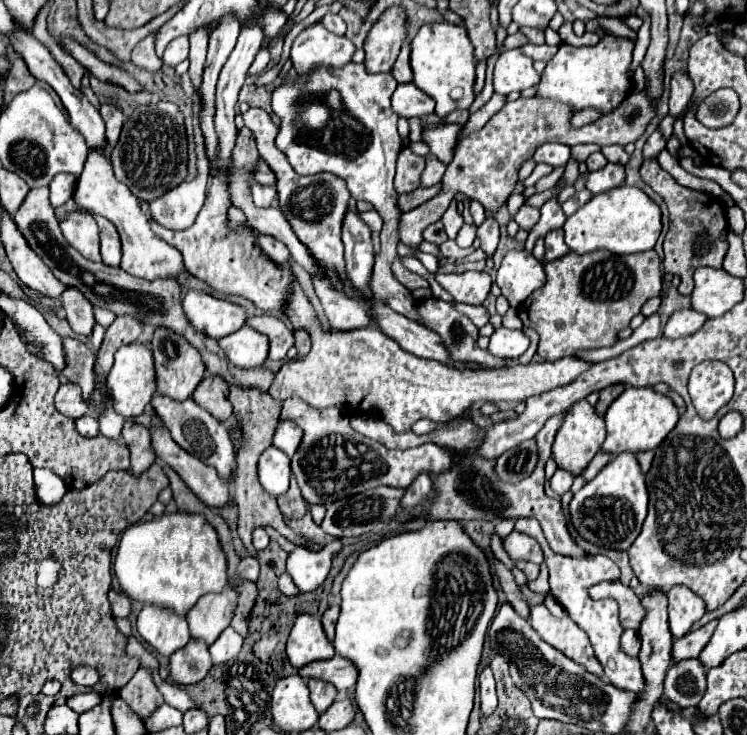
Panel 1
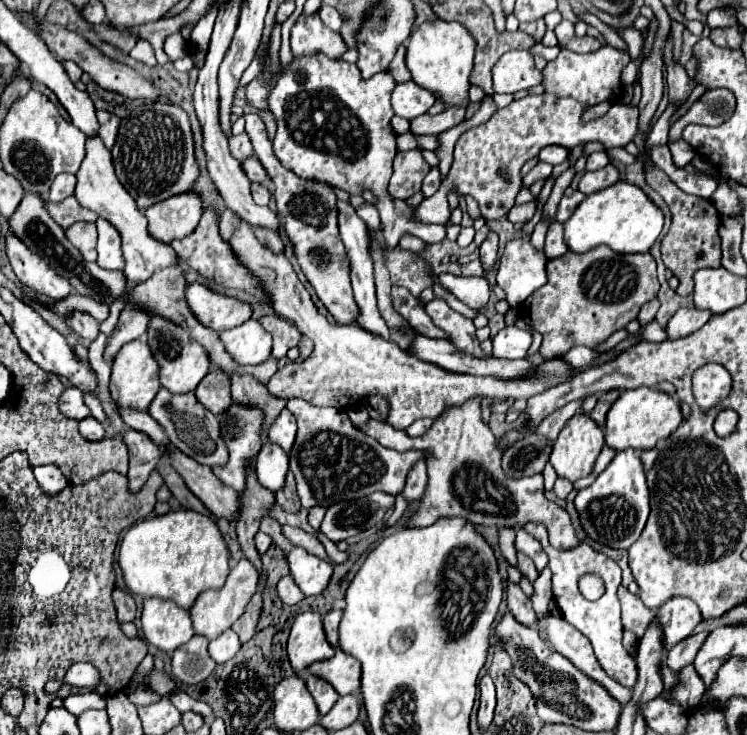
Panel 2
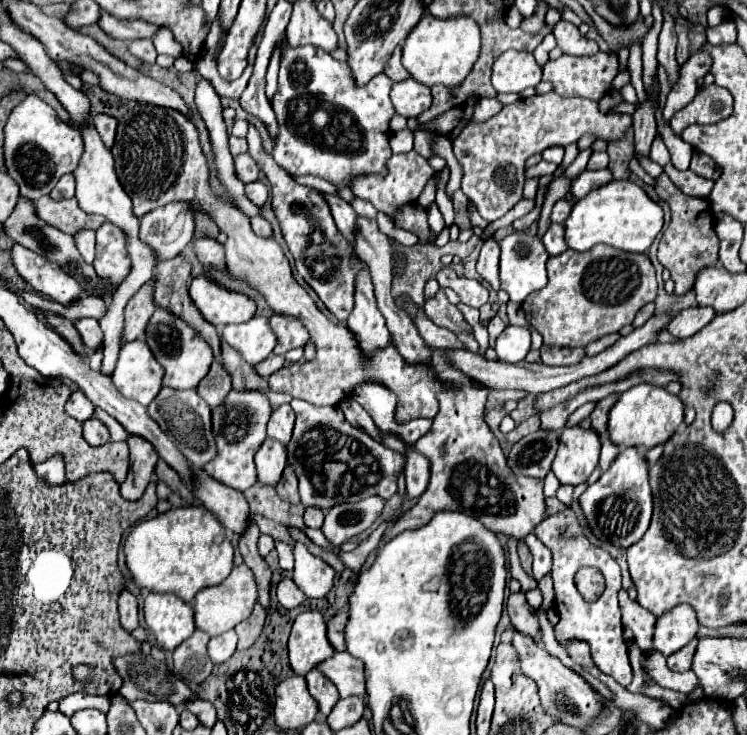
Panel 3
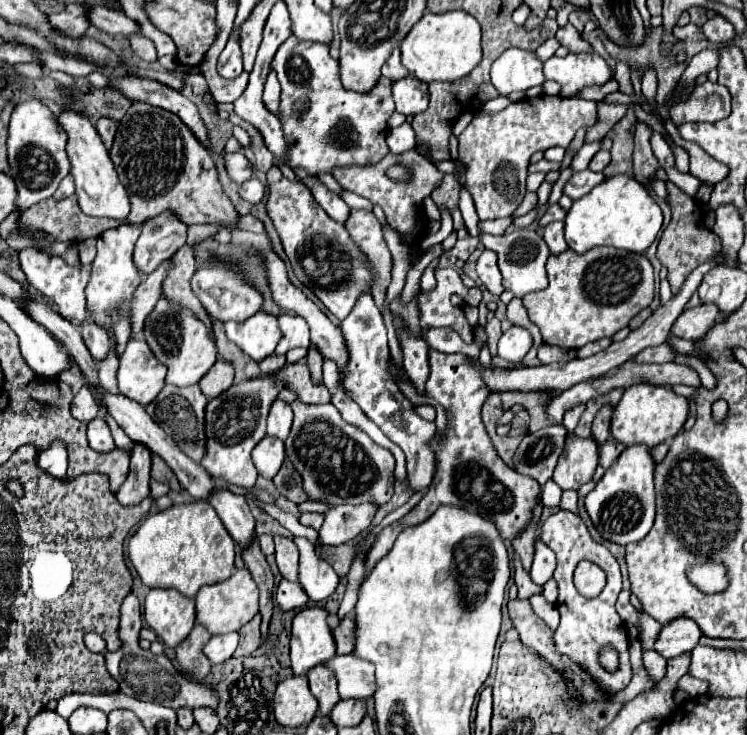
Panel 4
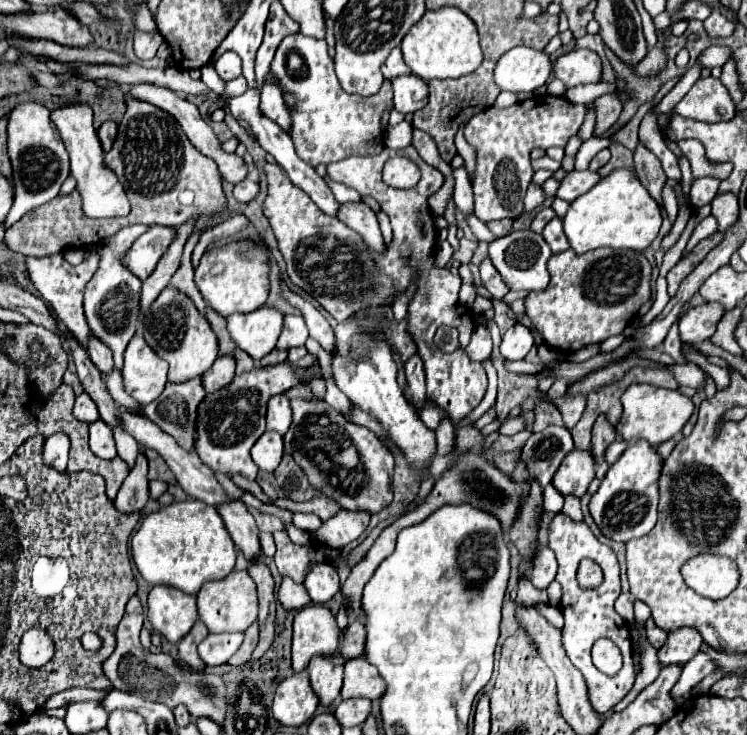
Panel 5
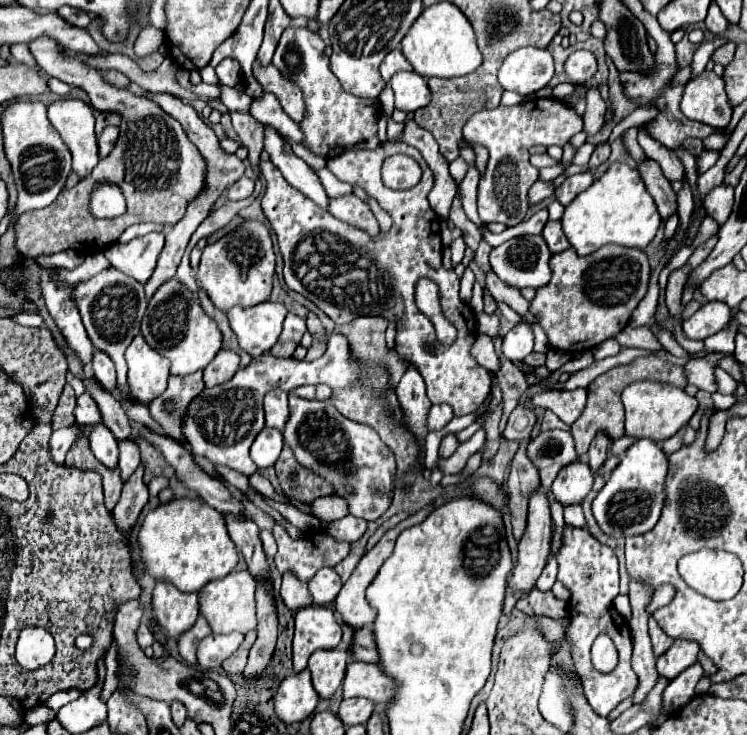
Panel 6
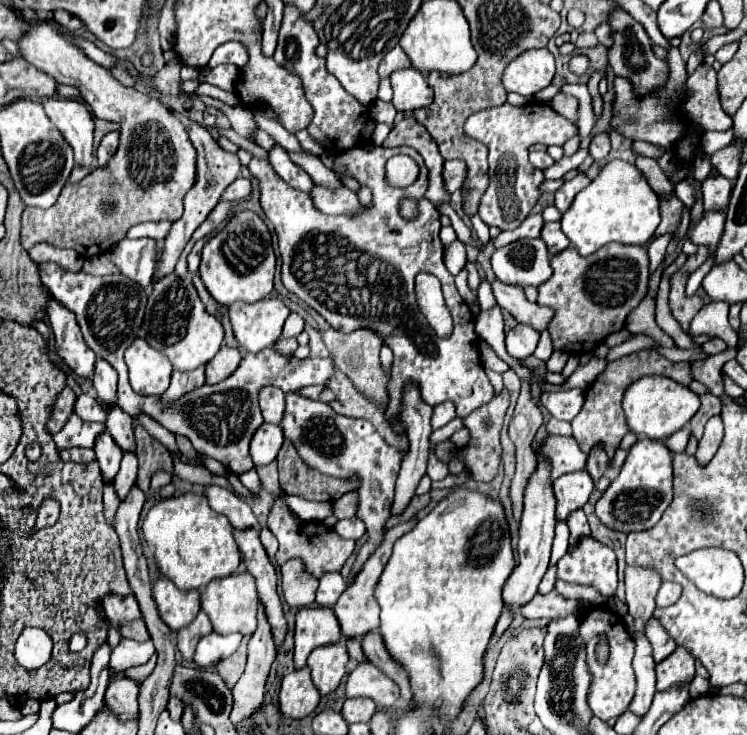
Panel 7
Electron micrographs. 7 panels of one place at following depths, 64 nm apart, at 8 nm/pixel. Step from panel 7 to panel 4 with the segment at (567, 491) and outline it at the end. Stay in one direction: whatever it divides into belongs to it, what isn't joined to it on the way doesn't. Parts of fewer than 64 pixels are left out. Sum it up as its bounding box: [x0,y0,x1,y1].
[554,434,598,490]

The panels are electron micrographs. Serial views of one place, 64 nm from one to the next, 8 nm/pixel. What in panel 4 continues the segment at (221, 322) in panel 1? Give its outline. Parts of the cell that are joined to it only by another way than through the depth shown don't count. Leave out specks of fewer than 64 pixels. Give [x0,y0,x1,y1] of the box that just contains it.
[192,260,262,322]

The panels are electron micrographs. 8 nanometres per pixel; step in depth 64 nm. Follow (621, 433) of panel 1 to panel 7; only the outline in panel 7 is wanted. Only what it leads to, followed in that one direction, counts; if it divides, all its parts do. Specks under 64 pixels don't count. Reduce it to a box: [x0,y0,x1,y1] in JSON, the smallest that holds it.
[622,376,700,440]

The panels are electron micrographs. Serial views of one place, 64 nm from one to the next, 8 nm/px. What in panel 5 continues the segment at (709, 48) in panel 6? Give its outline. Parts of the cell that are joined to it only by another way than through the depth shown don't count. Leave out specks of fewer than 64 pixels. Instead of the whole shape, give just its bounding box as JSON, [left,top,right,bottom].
[652,61,702,114]

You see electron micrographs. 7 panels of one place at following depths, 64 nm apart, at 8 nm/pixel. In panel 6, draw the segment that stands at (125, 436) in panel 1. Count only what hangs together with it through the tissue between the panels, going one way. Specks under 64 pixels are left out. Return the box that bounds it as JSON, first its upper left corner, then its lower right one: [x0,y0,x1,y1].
[112,464,148,532]

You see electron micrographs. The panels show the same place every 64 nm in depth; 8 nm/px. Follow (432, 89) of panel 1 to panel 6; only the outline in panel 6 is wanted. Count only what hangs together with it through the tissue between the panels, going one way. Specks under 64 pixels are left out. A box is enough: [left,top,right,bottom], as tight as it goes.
[402,2,482,78]

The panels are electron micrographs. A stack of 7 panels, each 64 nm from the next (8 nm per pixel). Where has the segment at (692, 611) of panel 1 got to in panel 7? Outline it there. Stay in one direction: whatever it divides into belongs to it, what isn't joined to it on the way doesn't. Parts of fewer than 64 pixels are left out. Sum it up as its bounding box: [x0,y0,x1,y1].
[656,646,694,690]

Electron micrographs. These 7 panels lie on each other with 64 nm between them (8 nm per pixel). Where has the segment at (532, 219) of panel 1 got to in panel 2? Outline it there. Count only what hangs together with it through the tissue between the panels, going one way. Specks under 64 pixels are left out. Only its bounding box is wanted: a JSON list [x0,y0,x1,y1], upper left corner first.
[508,202,536,224]

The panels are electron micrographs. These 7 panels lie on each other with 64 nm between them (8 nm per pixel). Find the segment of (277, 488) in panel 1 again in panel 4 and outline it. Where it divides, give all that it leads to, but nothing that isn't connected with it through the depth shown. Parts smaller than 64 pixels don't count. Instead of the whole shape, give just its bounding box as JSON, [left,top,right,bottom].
[252,436,284,480]

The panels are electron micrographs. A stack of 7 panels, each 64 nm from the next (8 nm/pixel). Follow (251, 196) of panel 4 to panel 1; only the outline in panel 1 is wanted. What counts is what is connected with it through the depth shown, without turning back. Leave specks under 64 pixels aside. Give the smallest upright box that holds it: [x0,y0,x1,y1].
[252,184,276,208]

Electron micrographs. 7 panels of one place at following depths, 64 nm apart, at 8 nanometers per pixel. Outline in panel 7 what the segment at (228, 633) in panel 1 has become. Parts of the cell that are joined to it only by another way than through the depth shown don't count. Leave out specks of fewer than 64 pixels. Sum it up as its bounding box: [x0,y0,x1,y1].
[194,634,242,668]

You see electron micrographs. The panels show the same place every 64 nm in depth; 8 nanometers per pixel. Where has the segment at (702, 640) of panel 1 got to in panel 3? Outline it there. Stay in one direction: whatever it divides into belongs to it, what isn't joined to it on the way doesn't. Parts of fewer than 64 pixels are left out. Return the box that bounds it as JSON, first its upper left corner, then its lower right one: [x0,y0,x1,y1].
[668,636,700,672]

